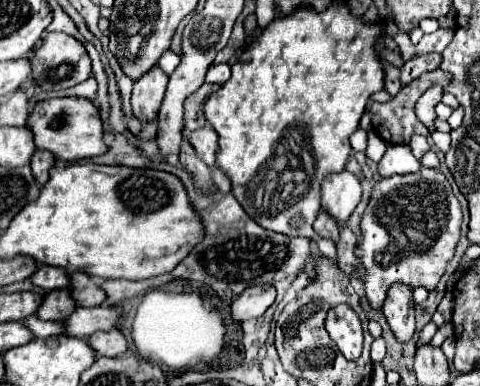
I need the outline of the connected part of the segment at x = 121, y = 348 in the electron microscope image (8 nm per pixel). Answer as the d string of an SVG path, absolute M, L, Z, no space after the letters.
M114 328L114 330L108 330L108 332L98 332L94 336L90 336L90 346L102 354L102 356L122 356L128 352L128 342L126 342L126 336Z

